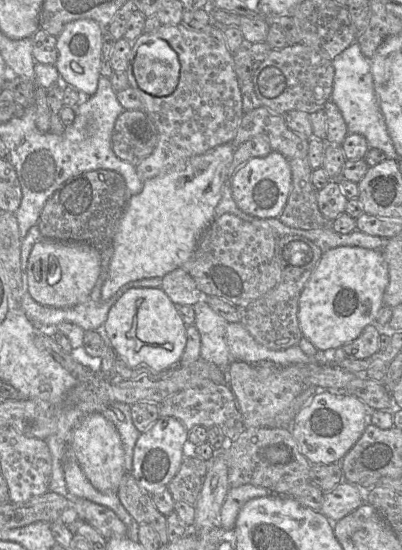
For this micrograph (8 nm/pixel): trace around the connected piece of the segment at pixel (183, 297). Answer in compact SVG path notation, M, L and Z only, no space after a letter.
M179 267L162 278L161 289L175 305L195 305L202 294L195 280L183 268Z

